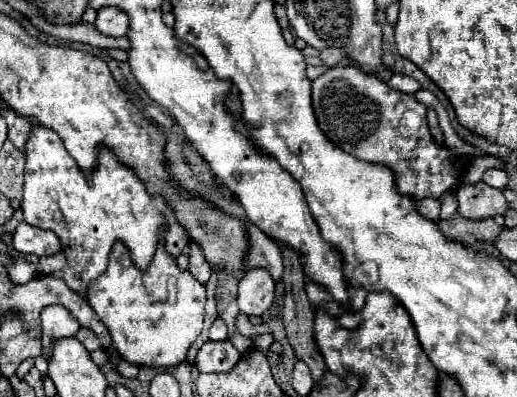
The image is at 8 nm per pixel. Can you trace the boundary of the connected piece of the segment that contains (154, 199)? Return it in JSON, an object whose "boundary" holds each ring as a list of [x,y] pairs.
{"boundary":[[[31,124],[25,158],[25,194],[21,204],[23,218],[27,224],[53,230],[59,236],[63,254],[67,256],[63,280],[77,294],[85,296],[87,284],[107,268],[109,252],[115,240],[121,240],[129,248],[137,268],[149,266],[153,250],[159,242],[159,224],[163,222],[171,226],[165,234],[167,252],[177,258],[187,246],[187,232],[179,220],[175,220],[175,210],[167,204],[165,196],[151,196],[145,184],[135,176],[135,170],[119,164],[117,156],[109,148],[99,146],[99,164],[91,170],[91,178],[87,178],[79,166],[71,166],[69,152],[51,128]]]}

